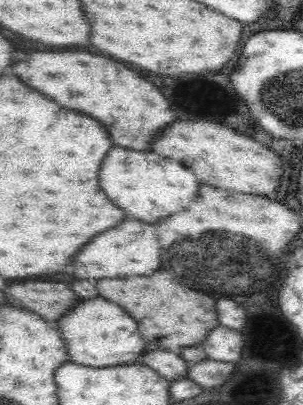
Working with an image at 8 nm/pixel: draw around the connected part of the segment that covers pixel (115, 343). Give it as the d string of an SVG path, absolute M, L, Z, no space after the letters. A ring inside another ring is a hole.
M104 298L82 300L72 306L58 320L58 334L63 340L69 361L74 364L92 367L116 366L138 362L134 360L144 350L144 342L138 336L136 322L116 304Z

